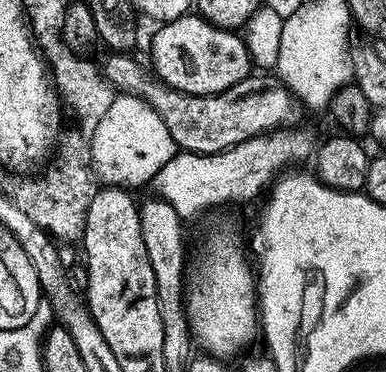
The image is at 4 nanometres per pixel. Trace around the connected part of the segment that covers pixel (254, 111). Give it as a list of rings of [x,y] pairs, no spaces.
[[[111,53],[101,72],[120,94],[141,98],[158,113],[180,150],[188,153],[211,154],[229,149],[249,138],[268,134],[283,124],[293,113],[294,96],[280,78],[273,75],[251,75],[221,93],[193,96],[179,92],[152,77],[133,56]]]

